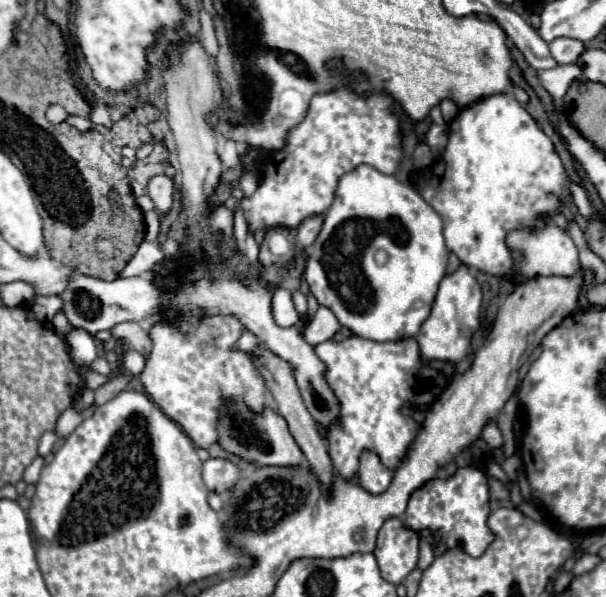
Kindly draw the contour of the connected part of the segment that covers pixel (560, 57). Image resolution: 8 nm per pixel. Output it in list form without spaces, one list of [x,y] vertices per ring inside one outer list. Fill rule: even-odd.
[[[556,38],[550,42],[552,58],[558,64],[574,64],[574,60],[578,58],[578,52],[582,52],[582,48],[584,48],[584,44],[574,38]]]

